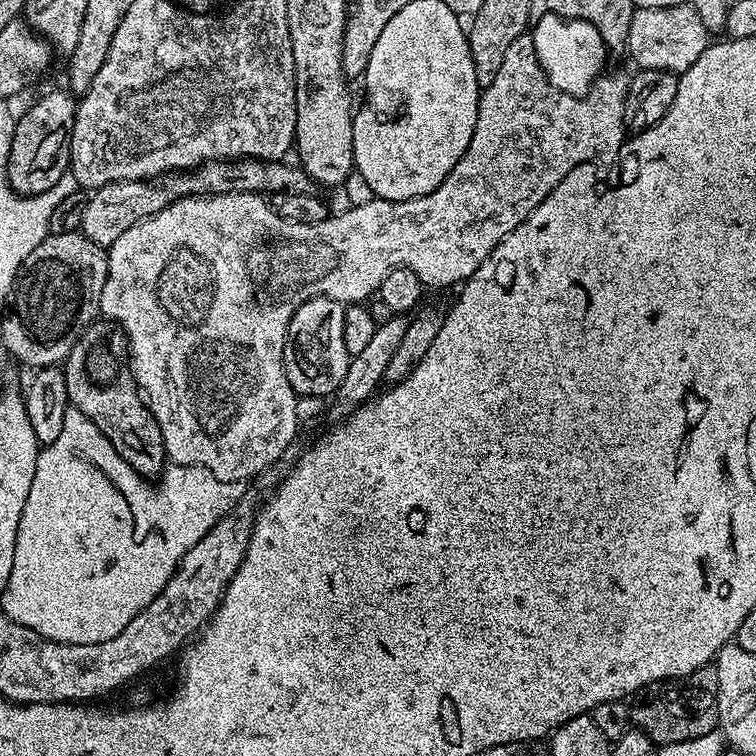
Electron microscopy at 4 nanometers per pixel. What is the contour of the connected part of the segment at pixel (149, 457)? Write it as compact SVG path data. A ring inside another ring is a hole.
M100 318L88 325L84 332L78 338L78 342L74 342L74 346L70 350L70 354L63 362L64 377L66 378L66 394L71 407L82 410L82 414L86 414L86 418L90 418L94 422L94 426L98 426L98 430L102 430L102 434L106 434L106 438L114 446L114 450L118 450L118 454L125 460L139 476L145 478L159 477L160 473L166 467L166 453L164 450L164 439L162 438L162 430L158 426L158 422L152 416L152 411L148 409L145 397L142 395L139 384L136 383L136 376L132 373L130 363L130 353L128 351L128 336L124 333L124 329L115 322L109 322L107 319Z

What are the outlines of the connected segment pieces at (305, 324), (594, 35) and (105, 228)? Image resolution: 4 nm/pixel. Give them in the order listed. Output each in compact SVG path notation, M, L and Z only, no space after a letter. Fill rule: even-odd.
M316 296L295 311L287 332L284 365L292 389L300 396L333 395L344 381L351 356L345 344L345 305L340 301Z
M547 12L530 30L539 64L556 89L571 96L586 96L603 73L608 47L592 23Z
M213 158L205 162L205 164L191 169L191 171L173 170L165 175L146 180L119 180L113 184L107 184L95 189L87 197L79 231L83 232L84 236L90 238L95 244L111 246L115 240L122 238L122 234L126 234L126 230L130 230L130 226L134 226L154 214L158 214L158 210L162 210L166 206L173 204L174 201L182 200L186 196L210 196L217 192L229 191L229 189L233 192L255 192L257 194L275 194L289 190L308 192L310 188L308 173L299 166L291 168L290 165L284 163L288 162L281 162L280 160L254 160L251 158Z

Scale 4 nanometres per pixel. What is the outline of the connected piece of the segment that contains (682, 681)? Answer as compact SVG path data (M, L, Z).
M712 666L699 668L690 674L686 674L674 680L660 680L656 684L650 684L648 687L641 688L639 692L635 693L634 701L635 700L636 704L633 703L631 705L633 725L635 725L639 731L645 732L645 734L652 739L653 744L657 746L673 744L674 742L690 742L690 738L702 738L702 734L710 734L711 732L717 731L720 722L720 715L718 714L718 674L716 673L715 667Z

